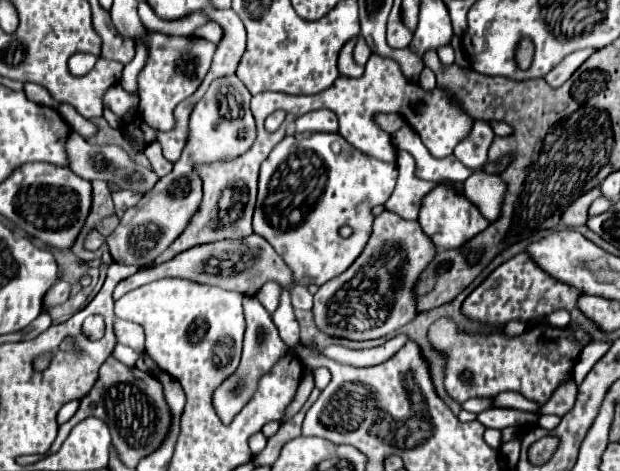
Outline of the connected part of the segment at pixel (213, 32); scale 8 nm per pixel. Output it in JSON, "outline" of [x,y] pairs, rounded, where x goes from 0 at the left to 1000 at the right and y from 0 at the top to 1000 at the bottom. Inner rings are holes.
{"outline":[[[334,49],[334,53],[321,57],[311,74],[334,83],[334,87],[344,87],[344,91],[353,91],[360,83],[360,57],[353,49]]]}

